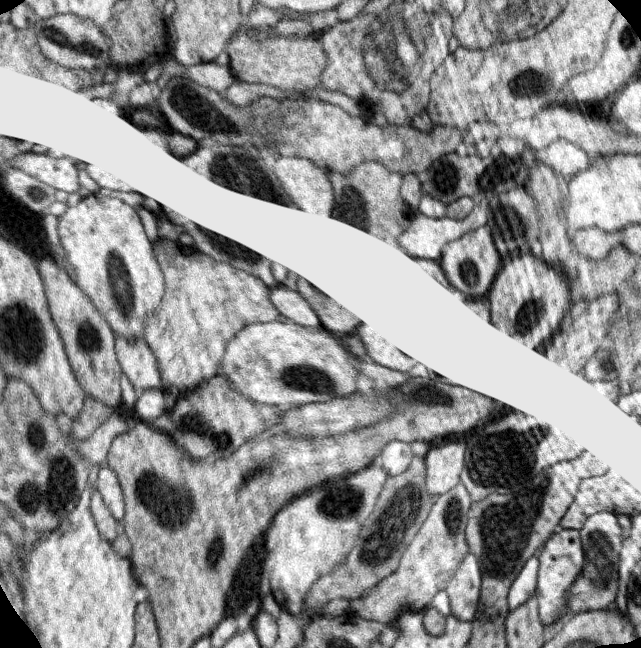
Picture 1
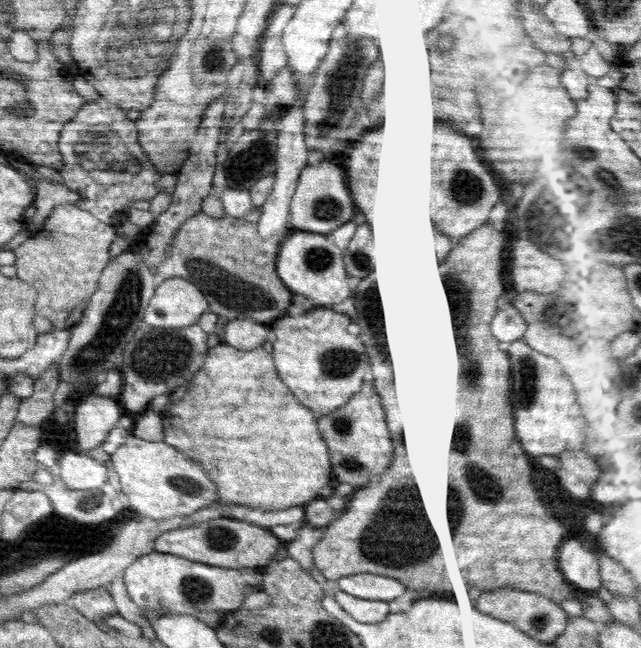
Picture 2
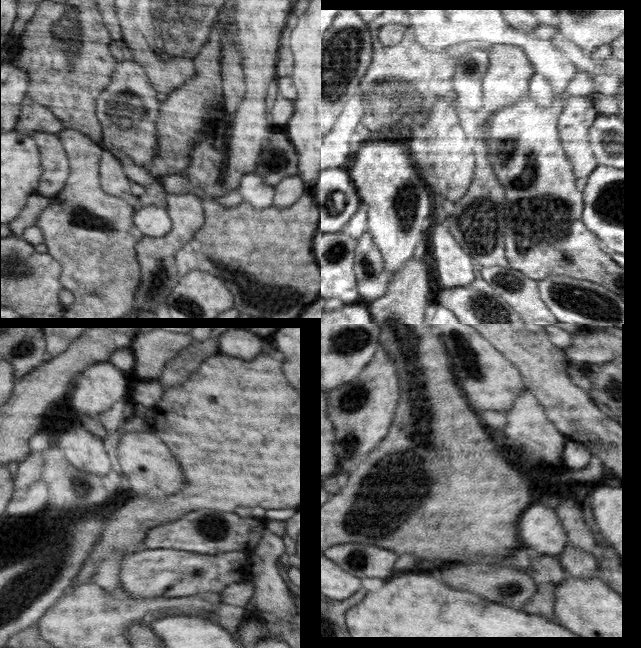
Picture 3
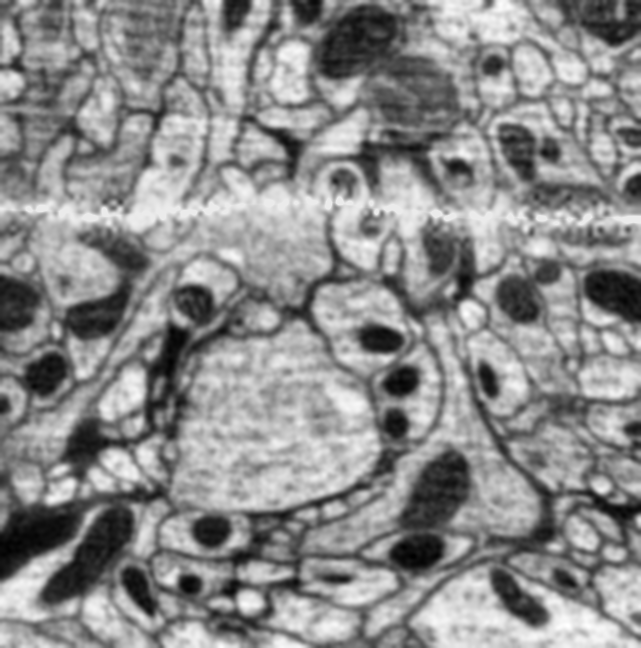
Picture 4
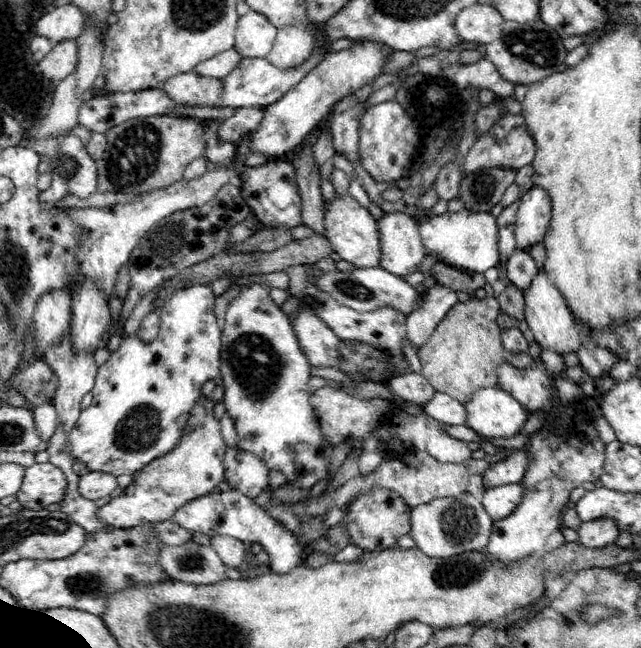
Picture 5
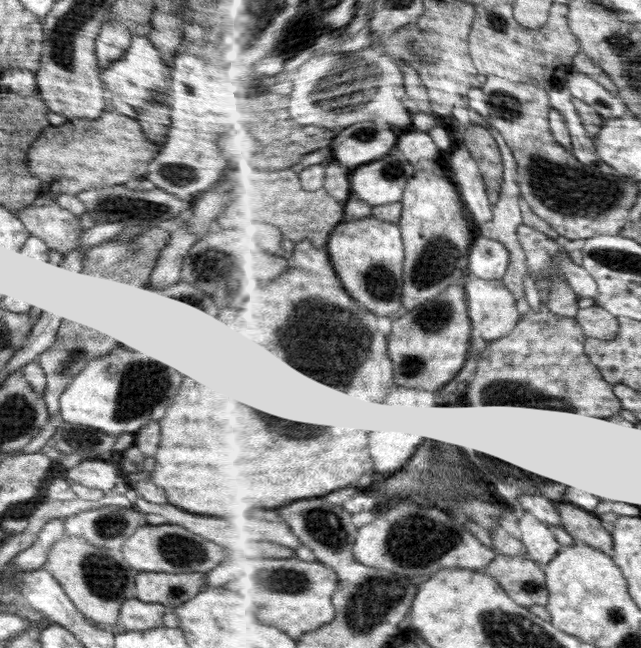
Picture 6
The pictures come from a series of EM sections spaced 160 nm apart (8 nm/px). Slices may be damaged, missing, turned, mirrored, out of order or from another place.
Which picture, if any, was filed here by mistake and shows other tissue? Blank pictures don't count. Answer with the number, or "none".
5

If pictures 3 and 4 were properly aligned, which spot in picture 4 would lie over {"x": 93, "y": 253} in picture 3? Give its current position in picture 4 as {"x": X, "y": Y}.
{"x": 85, "y": 272}

